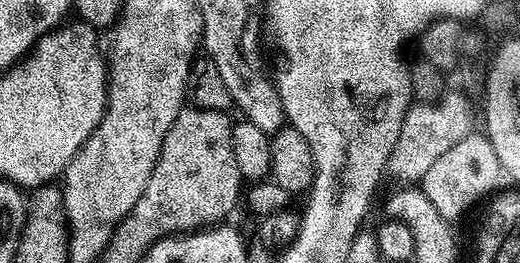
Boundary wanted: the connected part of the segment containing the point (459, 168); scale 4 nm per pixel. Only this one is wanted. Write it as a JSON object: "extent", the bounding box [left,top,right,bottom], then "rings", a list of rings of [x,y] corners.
{"extent":[421,133,504,221],"rings":[[[472,133],[457,141],[453,149],[441,153],[437,161],[433,161],[433,166],[421,180],[421,188],[425,197],[437,207],[444,218],[455,221],[458,215],[465,214],[478,199],[486,200],[496,190],[494,187],[498,185],[499,178],[504,178],[504,175],[501,161],[486,134]]]}

